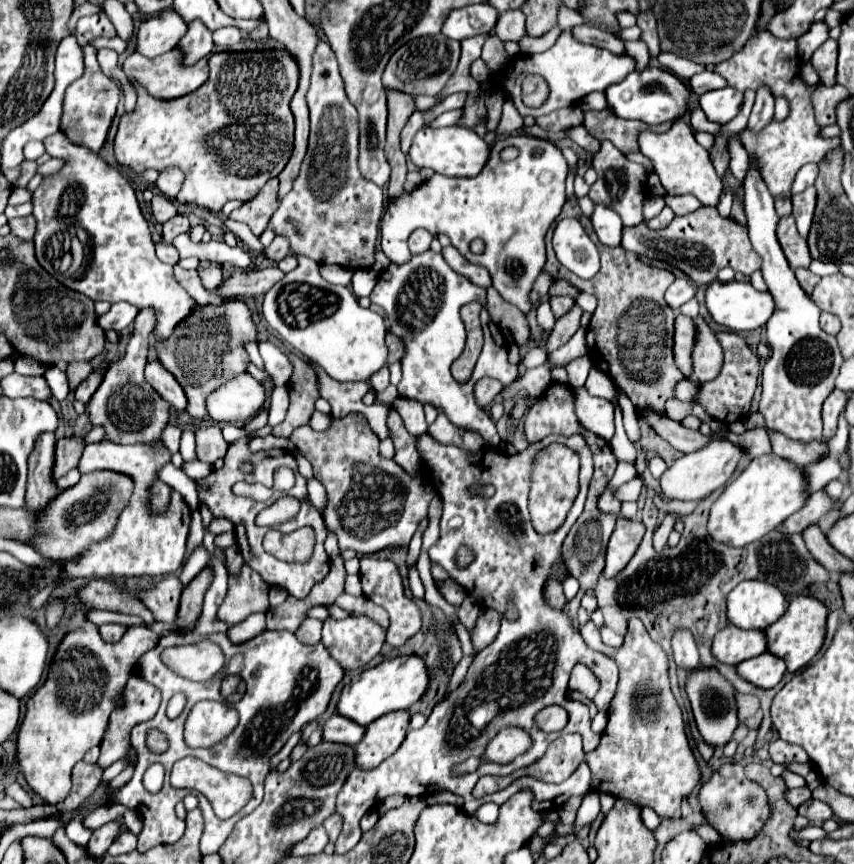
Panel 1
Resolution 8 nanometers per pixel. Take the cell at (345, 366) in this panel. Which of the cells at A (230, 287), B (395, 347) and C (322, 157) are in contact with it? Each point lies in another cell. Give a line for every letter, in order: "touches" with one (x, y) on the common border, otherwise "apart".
A: touches (274, 284)
B: touches (386, 348)
C: touches (313, 260)

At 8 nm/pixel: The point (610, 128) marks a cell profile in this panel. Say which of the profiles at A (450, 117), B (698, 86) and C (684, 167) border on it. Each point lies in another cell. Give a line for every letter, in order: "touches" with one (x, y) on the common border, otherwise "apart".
A: apart
B: apart
C: touches (638, 135)

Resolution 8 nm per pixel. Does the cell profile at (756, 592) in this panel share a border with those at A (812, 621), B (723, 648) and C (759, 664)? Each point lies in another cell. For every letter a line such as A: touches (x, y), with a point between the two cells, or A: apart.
A: touches (780, 617)
B: touches (744, 628)
C: apart

